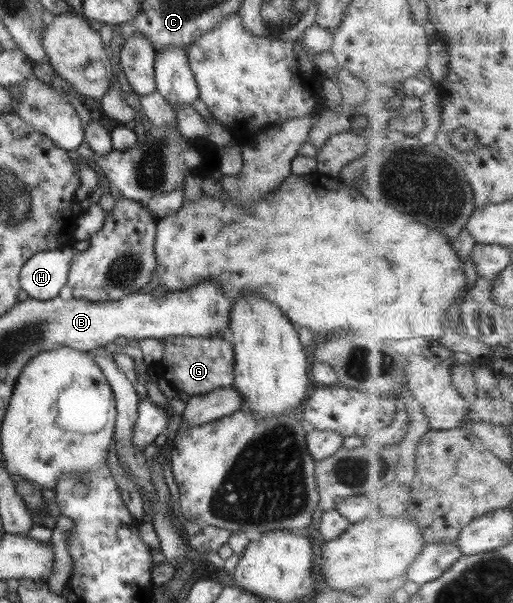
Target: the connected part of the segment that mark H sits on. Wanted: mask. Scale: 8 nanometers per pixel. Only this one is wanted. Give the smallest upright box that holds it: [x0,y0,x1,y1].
[19,247,72,301]

